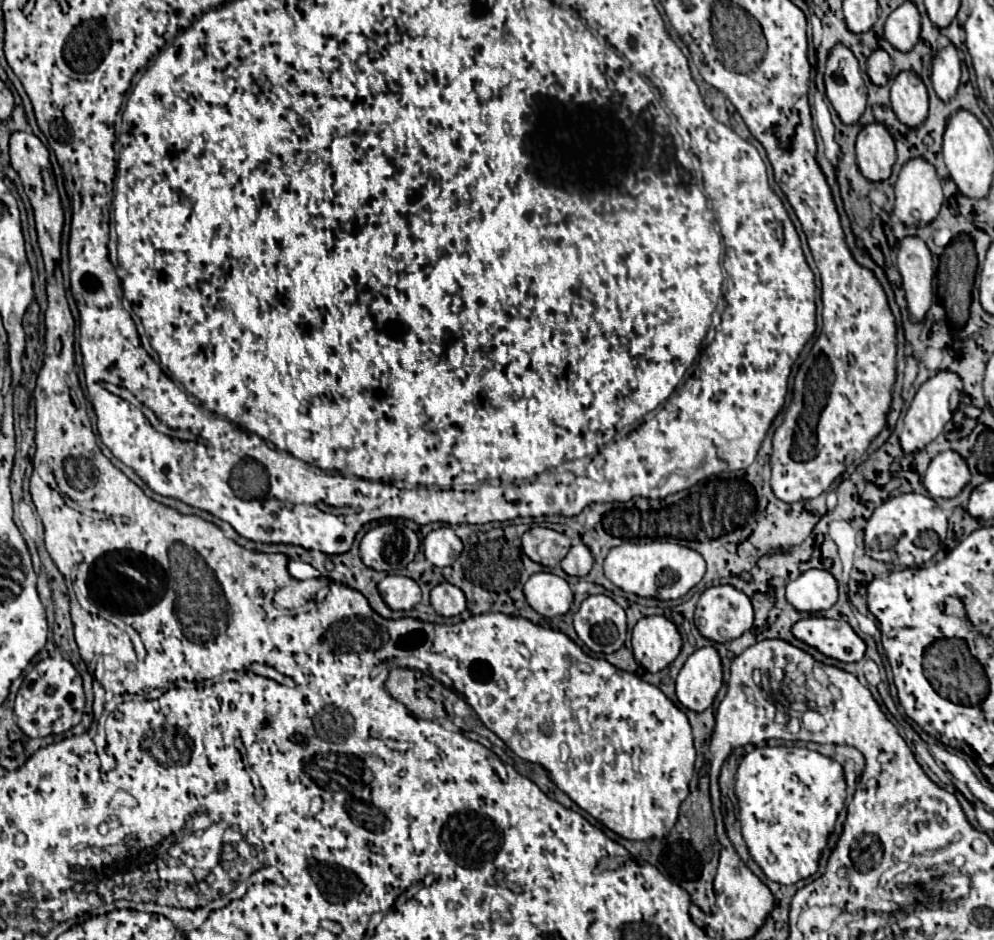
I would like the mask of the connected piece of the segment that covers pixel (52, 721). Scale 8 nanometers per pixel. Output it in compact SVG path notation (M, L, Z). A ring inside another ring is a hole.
M49 657L35 663L25 675L23 685L15 697L15 719L19 729L29 737L47 737L65 733L81 721L85 707L83 681L79 671L65 659Z

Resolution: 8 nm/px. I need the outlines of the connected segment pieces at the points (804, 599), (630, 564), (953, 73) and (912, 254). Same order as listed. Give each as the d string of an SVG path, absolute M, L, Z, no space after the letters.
M809 569L787 585L787 601L805 613L831 609L837 601L837 581L825 569Z
M655 541L645 545L621 543L619 547L613 547L605 557L605 577L623 591L635 593L639 597L679 599L701 581L703 573L705 561L697 551L667 541Z
M951 43L935 53L933 67L931 67L933 87L943 101L949 101L955 97L955 91L959 87L959 77L961 77L959 53L957 53L957 47Z
M903 237L897 251L897 267L903 277L903 289L909 305L909 313L915 321L921 321L933 301L933 255L925 241L919 237Z

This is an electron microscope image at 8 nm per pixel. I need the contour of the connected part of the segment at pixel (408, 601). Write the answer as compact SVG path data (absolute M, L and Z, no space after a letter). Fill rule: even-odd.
M387 575L379 585L377 585L383 601L393 609L393 611L409 611L421 601L421 589L419 585L403 575Z

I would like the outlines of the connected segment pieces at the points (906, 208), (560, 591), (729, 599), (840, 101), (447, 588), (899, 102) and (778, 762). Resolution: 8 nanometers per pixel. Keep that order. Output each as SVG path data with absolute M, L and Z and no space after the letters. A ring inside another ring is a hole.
M913 157L909 159L897 177L895 183L895 207L893 207L893 215L903 221L905 225L917 227L917 225L929 225L937 215L939 209L943 205L943 191L941 191L941 183L939 177L935 173L935 167L925 161L923 157Z
M541 571L527 579L525 597L529 605L543 617L565 615L573 603L573 591L563 577Z
M715 585L709 587L701 593L697 607L695 607L695 625L701 631L703 637L717 641L717 643L725 643L731 639L741 637L747 629L751 629L753 625L753 607L749 597L735 589L733 585Z
M835 43L831 49L825 69L825 87L827 97L841 121L847 125L857 123L865 111L867 87L859 71L857 57L849 47L843 47L843 43Z
M439 583L431 589L431 605L443 617L455 617L465 611L465 595L451 583Z
M901 71L891 83L891 105L901 123L919 127L927 117L927 89L915 71Z
M763 747L743 757L735 783L741 833L753 861L763 869L767 879L781 885L793 885L817 871L821 851L825 849L845 803L845 787L843 767L835 759L805 747Z

